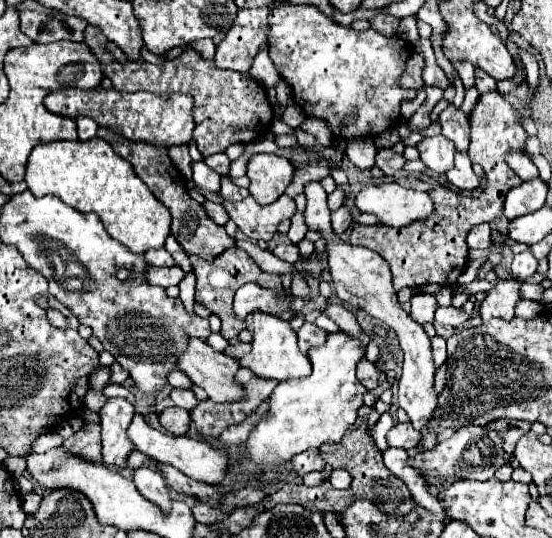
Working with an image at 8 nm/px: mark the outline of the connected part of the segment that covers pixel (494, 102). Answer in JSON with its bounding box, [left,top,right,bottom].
[351,90,531,292]

